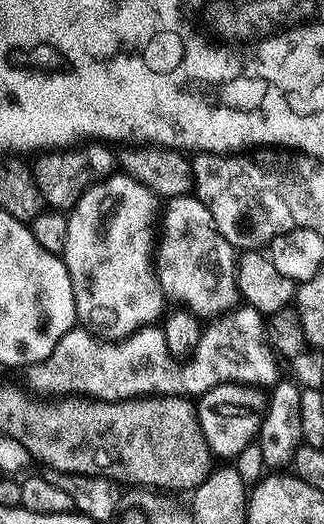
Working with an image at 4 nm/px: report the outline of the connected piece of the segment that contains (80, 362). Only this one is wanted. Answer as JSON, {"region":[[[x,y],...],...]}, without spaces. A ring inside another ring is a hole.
{"region":[[[241,304],[225,316],[209,321],[190,357],[181,362],[166,348],[164,331],[156,324],[143,326],[119,340],[105,340],[90,330],[73,328],[58,340],[46,360],[27,367],[26,386],[36,396],[79,396],[103,402],[161,394],[199,396],[223,382],[271,388],[282,378],[276,360],[278,354],[266,337],[265,315],[253,306]]]}

